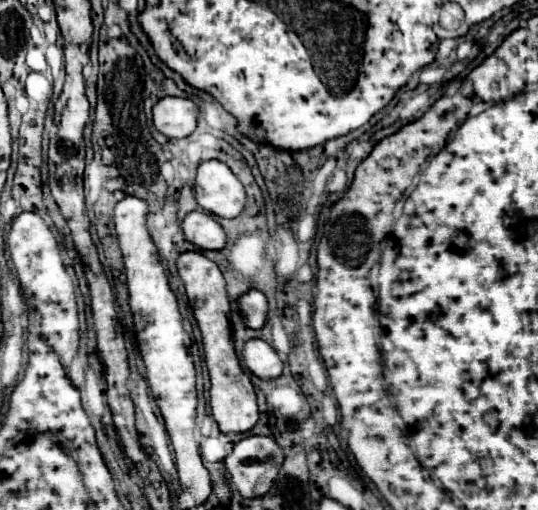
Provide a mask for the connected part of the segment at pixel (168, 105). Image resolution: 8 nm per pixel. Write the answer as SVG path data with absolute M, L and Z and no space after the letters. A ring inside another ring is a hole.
M164 97L154 105L154 125L166 137L188 137L196 129L198 105L184 97Z

